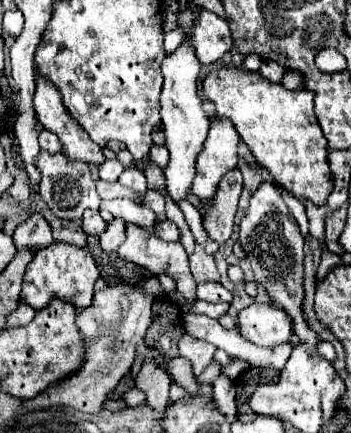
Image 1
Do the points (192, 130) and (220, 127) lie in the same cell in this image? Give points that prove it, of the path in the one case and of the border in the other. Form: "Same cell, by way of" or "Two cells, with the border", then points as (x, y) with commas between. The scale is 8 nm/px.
Two cells, with the border (190, 191), (192, 181), (194, 180), (196, 174), (196, 157), (199, 155), (203, 142), (207, 139), (211, 122)

